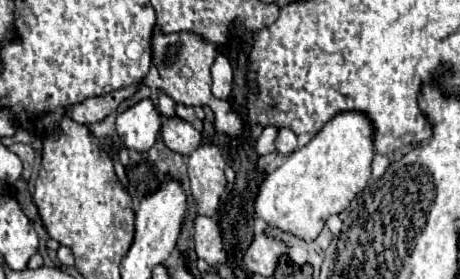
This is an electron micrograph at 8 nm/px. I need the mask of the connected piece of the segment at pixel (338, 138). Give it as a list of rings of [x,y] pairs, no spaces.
[[[343,112],[325,124],[325,128],[315,134],[303,148],[289,154],[287,160],[269,172],[265,180],[259,184],[259,192],[255,198],[255,218],[265,220],[271,228],[293,234],[305,242],[313,242],[329,216],[343,212],[351,200],[367,186],[371,176],[371,160],[373,160],[373,128],[361,112]]]

